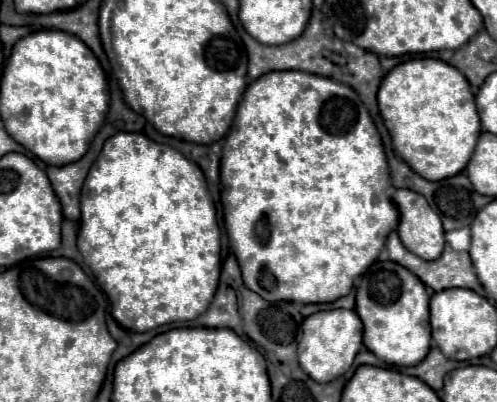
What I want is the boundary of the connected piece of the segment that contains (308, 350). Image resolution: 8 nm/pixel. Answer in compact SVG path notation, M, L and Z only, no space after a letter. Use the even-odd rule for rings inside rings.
M345 308L319 310L303 320L303 337L297 346L299 364L303 372L307 372L315 382L321 384L331 382L351 368L361 348L361 340L363 340L363 322L355 314L355 310Z

